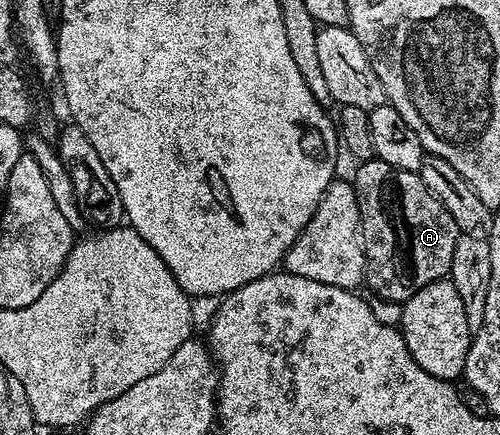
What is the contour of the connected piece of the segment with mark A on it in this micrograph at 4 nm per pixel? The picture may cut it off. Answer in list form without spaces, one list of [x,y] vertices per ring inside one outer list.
[[[376,158],[360,161],[356,167],[357,173],[351,176],[354,190],[361,188],[361,184],[377,184],[377,192],[385,196],[385,204],[393,208],[393,220],[397,220],[397,232],[401,232],[401,252],[405,252],[405,272],[409,272],[409,280],[423,287],[428,285],[425,280],[431,283],[446,279],[451,270],[451,258],[455,258],[459,235],[455,218],[451,218],[435,194],[423,186],[418,173],[393,168]]]

